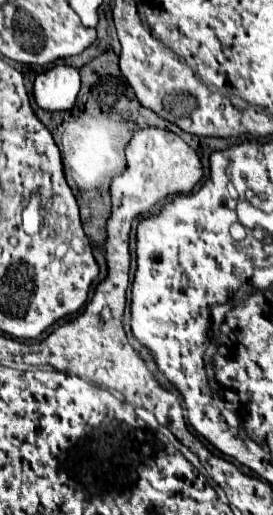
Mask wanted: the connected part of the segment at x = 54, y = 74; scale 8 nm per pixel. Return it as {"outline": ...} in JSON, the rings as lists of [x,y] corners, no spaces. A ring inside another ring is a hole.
{"outline":[[[58,64],[34,80],[32,96],[38,108],[48,112],[70,110],[80,92],[80,74],[72,66]]]}

